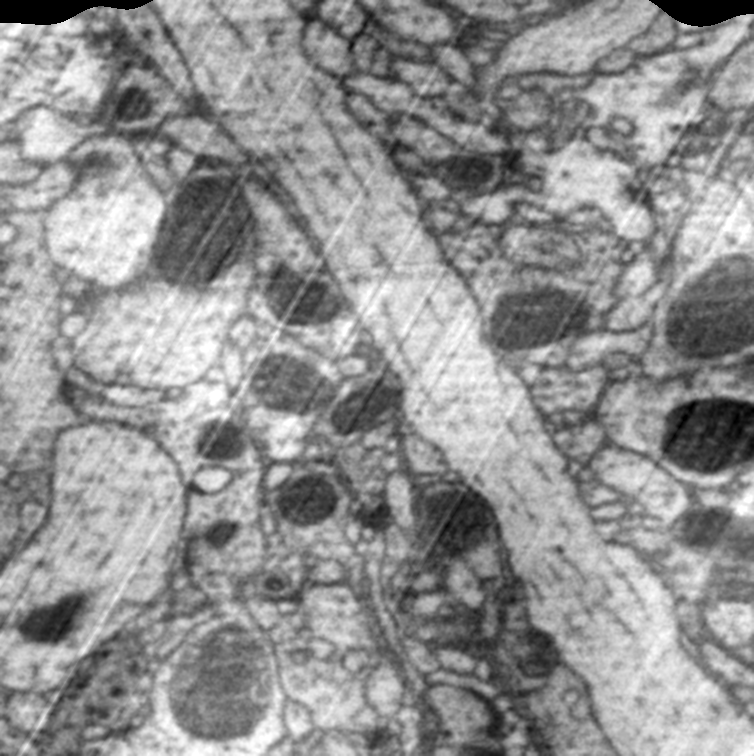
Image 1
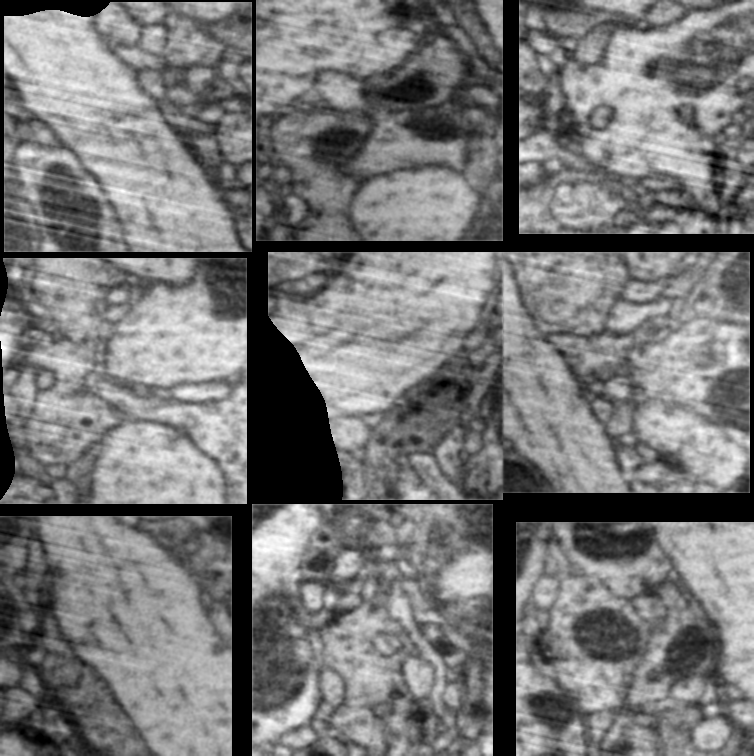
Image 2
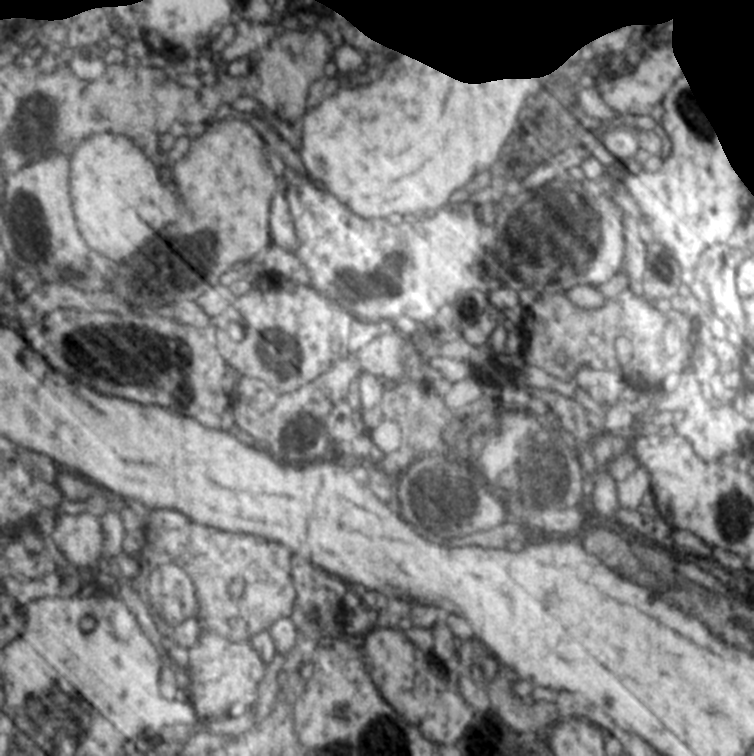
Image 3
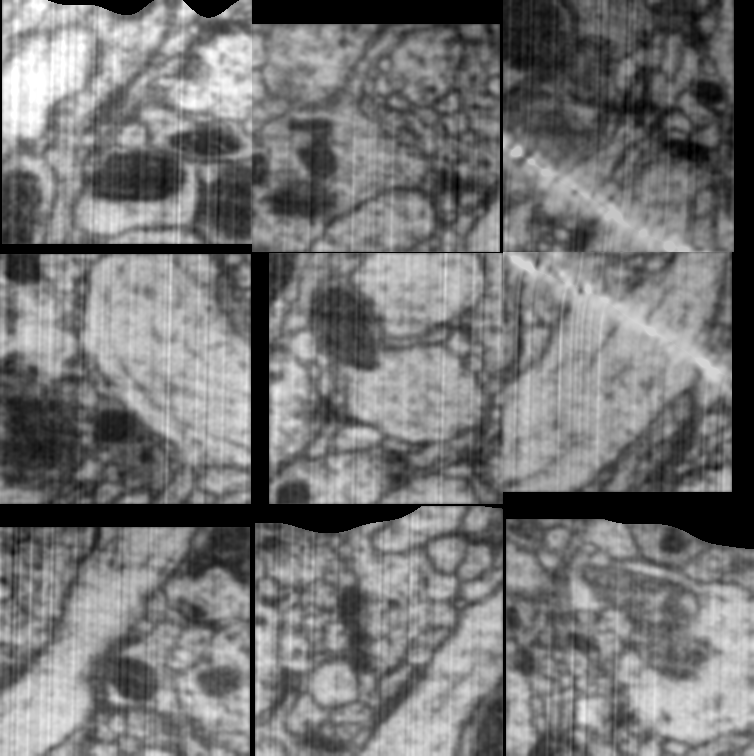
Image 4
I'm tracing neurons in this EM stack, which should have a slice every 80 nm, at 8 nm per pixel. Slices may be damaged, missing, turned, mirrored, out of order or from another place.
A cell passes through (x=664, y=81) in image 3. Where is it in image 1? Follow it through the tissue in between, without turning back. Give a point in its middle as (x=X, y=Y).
(x=217, y=698)

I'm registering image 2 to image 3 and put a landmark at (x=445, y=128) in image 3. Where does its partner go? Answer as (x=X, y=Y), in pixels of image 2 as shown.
(x=416, y=309)

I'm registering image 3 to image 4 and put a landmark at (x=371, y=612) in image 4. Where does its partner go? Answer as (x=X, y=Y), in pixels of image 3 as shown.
(x=7, y=516)

